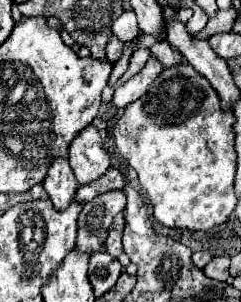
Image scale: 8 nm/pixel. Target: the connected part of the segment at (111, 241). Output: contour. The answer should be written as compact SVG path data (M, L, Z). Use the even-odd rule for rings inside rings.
M119 213L119 215L113 219L111 231L109 231L107 239L105 239L105 249L107 249L107 253L113 255L113 257L119 257L119 253L123 251L123 247L121 247L123 225L125 225L125 219L123 219L123 213Z

